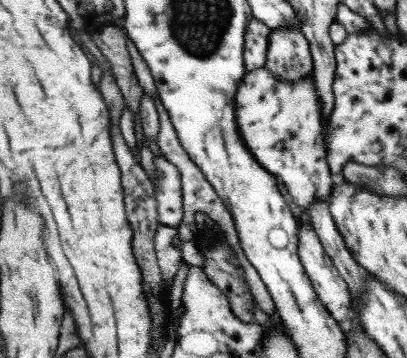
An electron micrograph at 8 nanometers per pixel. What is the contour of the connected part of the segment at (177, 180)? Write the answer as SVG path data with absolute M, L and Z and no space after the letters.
M155 155L153 184L158 200L159 220L163 225L179 228L185 217L182 174L165 155Z

